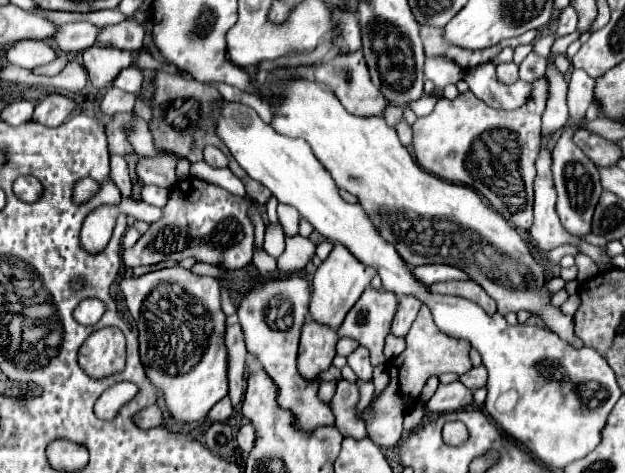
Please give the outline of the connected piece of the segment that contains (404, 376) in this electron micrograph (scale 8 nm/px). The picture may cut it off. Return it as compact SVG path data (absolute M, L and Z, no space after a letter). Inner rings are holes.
M422 306L410 332L406 334L406 350L396 360L390 360L388 364L390 384L374 400L372 404L374 412L366 410L362 414L372 440L378 442L382 448L394 448L402 438L402 418L406 414L406 408L410 406L410 400L420 396L420 390L430 376L438 376L442 372L456 372L456 374L468 372L472 368L468 352L470 352L470 344L466 344L464 340L450 340L446 334L438 332L436 324L432 322L430 310Z

